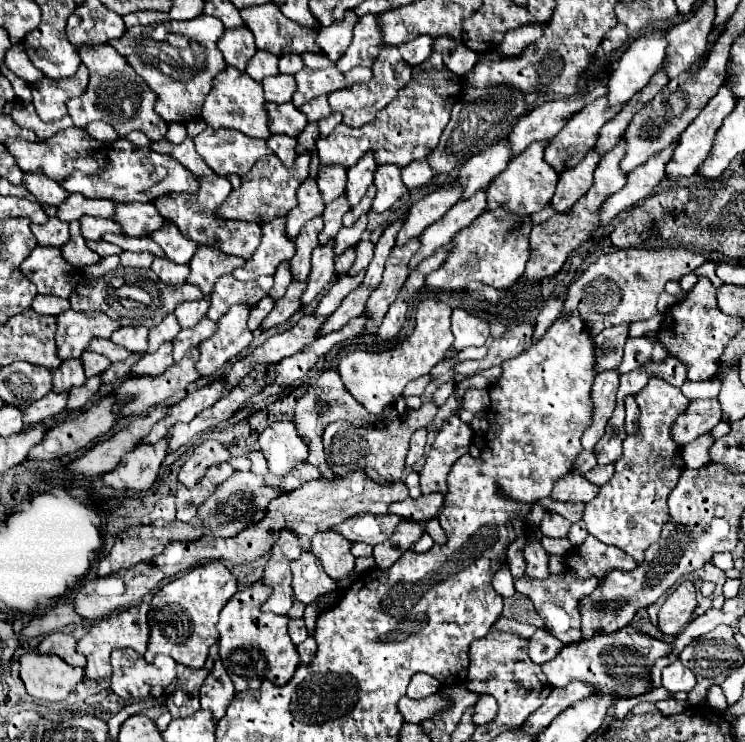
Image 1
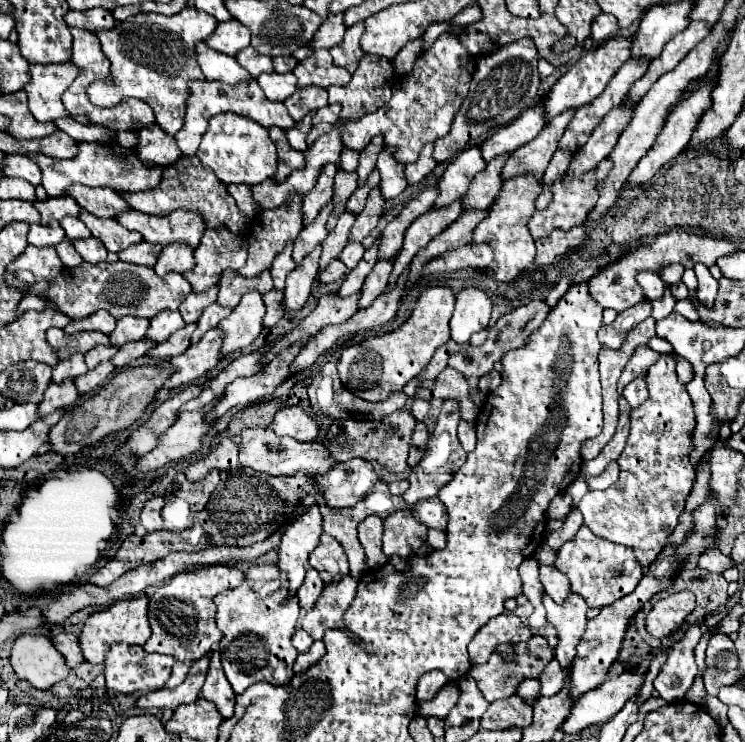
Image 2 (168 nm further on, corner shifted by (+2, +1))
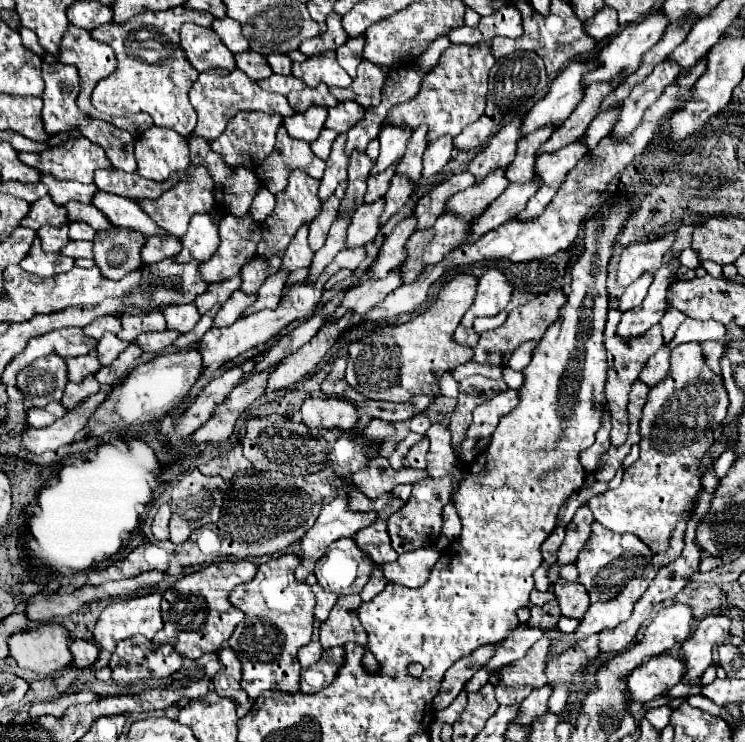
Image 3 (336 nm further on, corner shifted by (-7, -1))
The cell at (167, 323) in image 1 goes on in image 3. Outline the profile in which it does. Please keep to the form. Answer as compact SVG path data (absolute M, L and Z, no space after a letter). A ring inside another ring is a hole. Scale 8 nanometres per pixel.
M181 304L181 308L165 308L163 314L165 314L165 320L167 320L167 328L177 330L181 334L191 332L195 328L197 320L201 318L197 314L195 304Z

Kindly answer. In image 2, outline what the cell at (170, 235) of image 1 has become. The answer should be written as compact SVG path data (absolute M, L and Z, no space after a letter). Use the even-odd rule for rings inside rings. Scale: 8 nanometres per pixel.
M124 210L116 216L124 228L140 232L146 242L162 244L168 242L188 242L190 246L198 246L202 234L206 232L204 220L190 210L174 210L168 216L154 214L138 214L136 210Z

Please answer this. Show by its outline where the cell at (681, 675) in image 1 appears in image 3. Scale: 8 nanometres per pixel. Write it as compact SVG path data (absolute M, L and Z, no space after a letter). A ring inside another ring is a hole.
M707 616L699 622L697 630L681 644L681 658L685 660L685 676L681 682L691 682L699 678L713 662L713 646L729 636L729 618Z

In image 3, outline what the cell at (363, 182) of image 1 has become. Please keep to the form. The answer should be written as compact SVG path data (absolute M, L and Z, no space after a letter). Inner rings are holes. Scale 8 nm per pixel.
M387 126L387 128L383 128L383 132L379 134L381 154L379 154L371 174L379 174L385 168L389 168L391 164L395 164L397 160L401 160L409 136L411 136L411 132L407 128L401 128L401 126Z

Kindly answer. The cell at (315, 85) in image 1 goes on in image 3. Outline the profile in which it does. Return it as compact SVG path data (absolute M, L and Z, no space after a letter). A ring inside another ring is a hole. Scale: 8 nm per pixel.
M335 52L309 56L305 62L293 62L293 76L301 78L311 88L321 82L327 86L349 86L353 82L353 78L337 64Z

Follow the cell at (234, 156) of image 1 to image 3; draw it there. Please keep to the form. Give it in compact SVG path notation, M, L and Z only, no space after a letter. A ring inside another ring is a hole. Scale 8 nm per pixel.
M237 112L237 116L233 116L233 120L229 120L227 130L211 142L213 152L221 154L221 158L225 160L225 164L229 168L249 168L249 170L257 170L259 164L263 164L265 156L269 156L269 152L273 152L275 148L275 132L281 126L283 118L277 114L261 114L261 112Z

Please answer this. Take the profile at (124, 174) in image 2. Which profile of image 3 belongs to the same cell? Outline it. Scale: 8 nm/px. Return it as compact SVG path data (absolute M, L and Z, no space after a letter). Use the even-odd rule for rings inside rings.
M73 138L39 154L19 154L21 162L51 174L57 180L77 180L91 184L97 168L113 168L105 152L87 138Z

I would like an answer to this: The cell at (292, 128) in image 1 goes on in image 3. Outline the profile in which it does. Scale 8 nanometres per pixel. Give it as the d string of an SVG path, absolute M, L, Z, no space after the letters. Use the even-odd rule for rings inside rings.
M211 68L207 72L201 72L197 82L189 90L189 100L191 100L191 106L195 108L195 112L199 116L197 126L191 134L201 136L207 142L221 136L227 120L241 110L259 110L259 112L265 112L265 114L279 114L283 118L295 114L285 96L261 90L259 84L255 80L249 80L249 76L245 76L241 70L227 72L227 70L219 70L219 68L213 70Z

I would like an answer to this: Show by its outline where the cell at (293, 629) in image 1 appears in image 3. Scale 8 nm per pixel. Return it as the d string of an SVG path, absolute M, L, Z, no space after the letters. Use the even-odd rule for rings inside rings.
M309 642L305 644L301 650L299 650L299 662L301 662L301 668L309 668L311 664L315 664L323 654L323 648L319 642Z

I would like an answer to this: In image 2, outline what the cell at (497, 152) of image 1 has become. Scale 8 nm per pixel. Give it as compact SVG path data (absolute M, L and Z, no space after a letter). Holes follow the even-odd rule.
M538 102L536 106L524 110L522 116L518 116L514 122L496 130L486 142L482 142L480 148L484 160L492 160L504 152L514 152L516 148L532 142L544 126L546 126L544 104Z

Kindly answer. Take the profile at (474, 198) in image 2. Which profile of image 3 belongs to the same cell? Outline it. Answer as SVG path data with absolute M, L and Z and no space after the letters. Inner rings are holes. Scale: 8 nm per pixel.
M541 128L525 138L519 140L517 144L517 154L513 158L513 162L507 166L505 170L505 178L511 184L527 184L529 180L533 180L533 168L535 168L535 154L539 150L539 146L553 134L553 128Z

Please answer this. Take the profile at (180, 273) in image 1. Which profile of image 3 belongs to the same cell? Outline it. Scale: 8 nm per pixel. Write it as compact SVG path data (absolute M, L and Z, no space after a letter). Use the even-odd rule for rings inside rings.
M209 214L193 216L187 234L181 238L181 252L175 256L177 262L185 264L189 260L209 260L219 248L219 234L217 224L209 218Z

